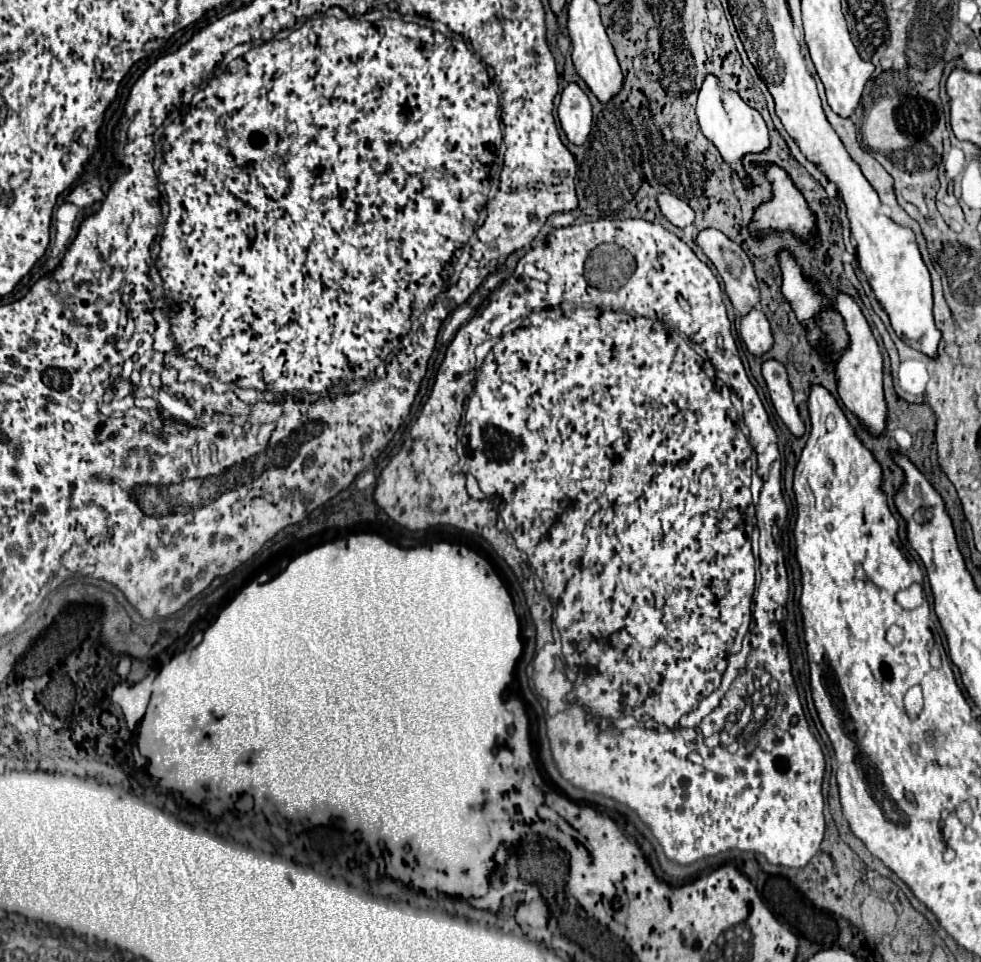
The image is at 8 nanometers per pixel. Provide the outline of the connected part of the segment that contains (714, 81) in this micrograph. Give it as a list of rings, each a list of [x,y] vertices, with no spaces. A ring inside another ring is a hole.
[[[712,73],[706,75],[702,89],[698,93],[696,115],[704,137],[718,149],[722,161],[732,169],[732,173],[736,173],[742,179],[748,179],[748,173],[742,165],[744,155],[764,153],[770,147],[770,133],[762,115],[746,101],[742,101],[742,97],[736,91],[722,91],[718,77]]]

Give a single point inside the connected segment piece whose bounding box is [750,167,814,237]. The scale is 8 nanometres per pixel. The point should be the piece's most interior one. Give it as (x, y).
(787, 210)

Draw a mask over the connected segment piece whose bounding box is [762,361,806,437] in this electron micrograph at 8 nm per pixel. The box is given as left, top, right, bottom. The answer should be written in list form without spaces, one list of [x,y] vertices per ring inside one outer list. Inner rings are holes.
[[[766,361],[762,365],[762,375],[770,389],[770,399],[774,403],[776,413],[780,415],[784,425],[794,433],[794,437],[802,437],[806,431],[806,425],[804,425],[800,411],[794,403],[794,391],[790,387],[788,373],[786,373],[784,365],[778,361]]]

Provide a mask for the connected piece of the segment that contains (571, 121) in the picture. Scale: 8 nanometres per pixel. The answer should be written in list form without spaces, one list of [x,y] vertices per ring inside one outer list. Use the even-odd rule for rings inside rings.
[[[570,83],[564,87],[558,105],[558,117],[568,141],[582,145],[592,129],[592,105],[578,85]]]

